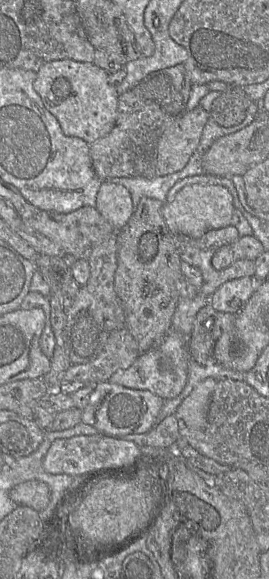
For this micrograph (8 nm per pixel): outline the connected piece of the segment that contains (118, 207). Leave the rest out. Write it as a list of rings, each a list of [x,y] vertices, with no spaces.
[[[103,181],[99,188],[95,208],[116,232],[127,224],[134,211],[129,191],[108,181]]]

